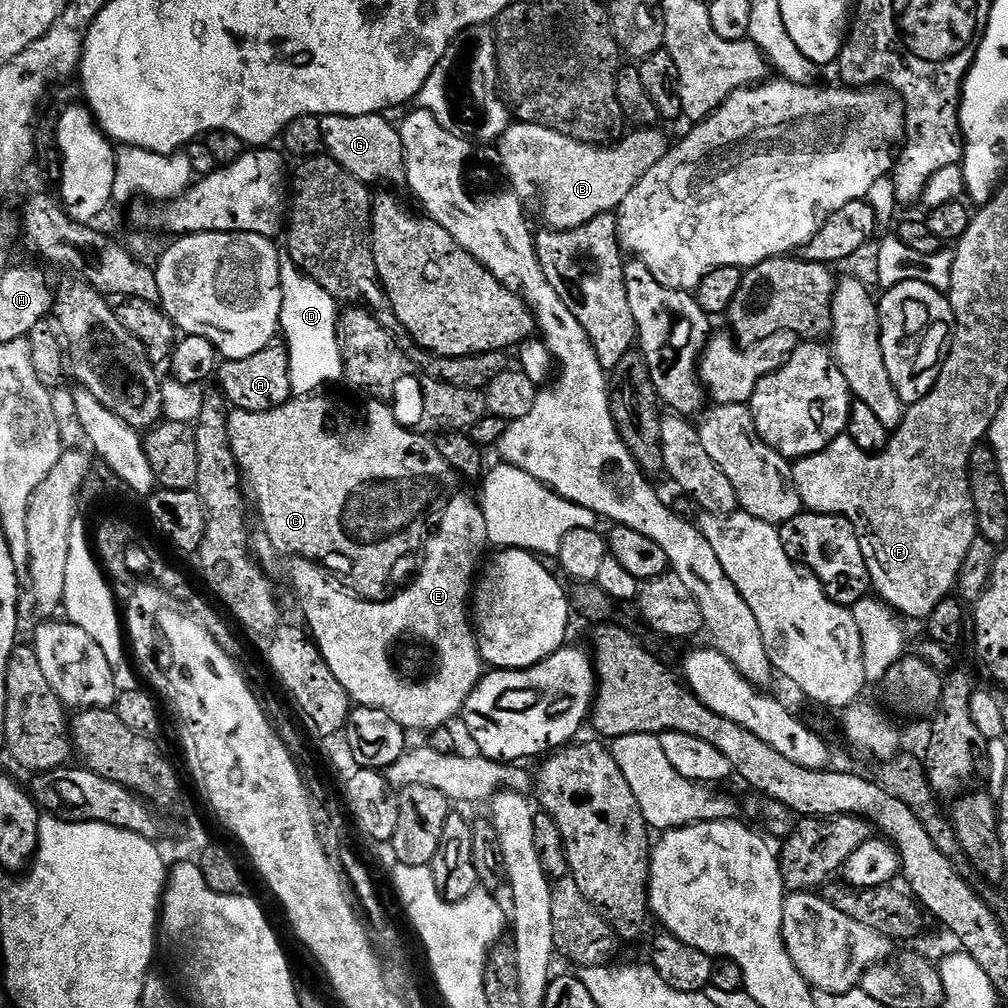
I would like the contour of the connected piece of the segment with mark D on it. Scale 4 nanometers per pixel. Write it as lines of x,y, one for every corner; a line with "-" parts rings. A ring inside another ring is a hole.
287,254
280,257
282,314
280,332
290,354
290,382
297,397
304,398
320,390
323,384
344,376
344,354
338,331
338,301
306,273

